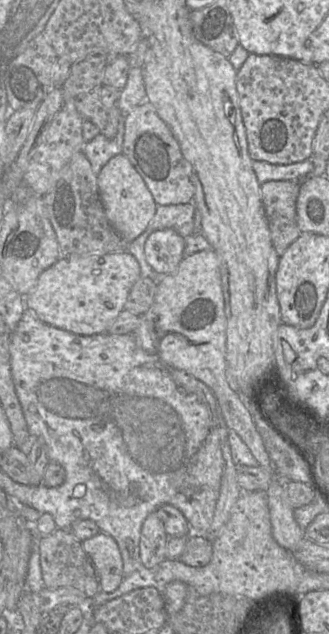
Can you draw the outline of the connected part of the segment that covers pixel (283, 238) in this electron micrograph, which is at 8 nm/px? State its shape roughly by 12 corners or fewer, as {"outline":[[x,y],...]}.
{"outline":[[300,181],[260,185],[273,247],[280,257],[301,234]]}

